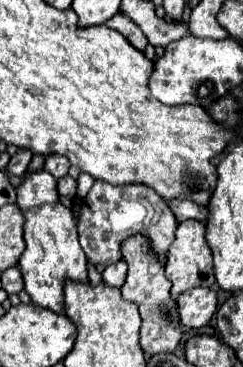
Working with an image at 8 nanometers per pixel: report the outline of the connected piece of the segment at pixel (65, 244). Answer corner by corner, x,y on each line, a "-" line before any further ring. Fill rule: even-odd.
38,171
38,173
30,173
28,179
16,189
18,191
18,201
16,205
22,209
26,223
24,223
24,241
26,241
26,251
20,257
20,271
24,277
24,291
32,297
32,303
38,307
46,307
52,309
56,313
64,313
64,283
66,281
78,281
78,283
88,283
88,261
86,255
78,243
78,231
76,231
76,221
74,221
74,213
64,207
58,199
58,191
56,191
56,179
46,173
46,171

